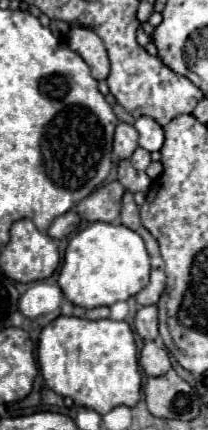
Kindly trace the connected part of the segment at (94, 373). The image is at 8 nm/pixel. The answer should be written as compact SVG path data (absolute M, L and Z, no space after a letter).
M58 316L40 332L38 362L46 384L76 404L108 414L116 406L136 406L140 400L138 352L130 326L116 320L86 320Z

